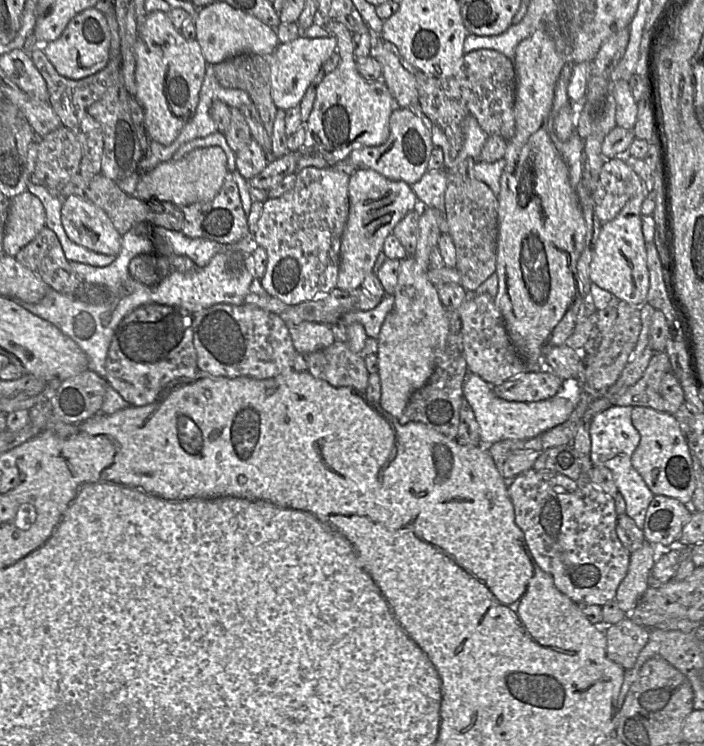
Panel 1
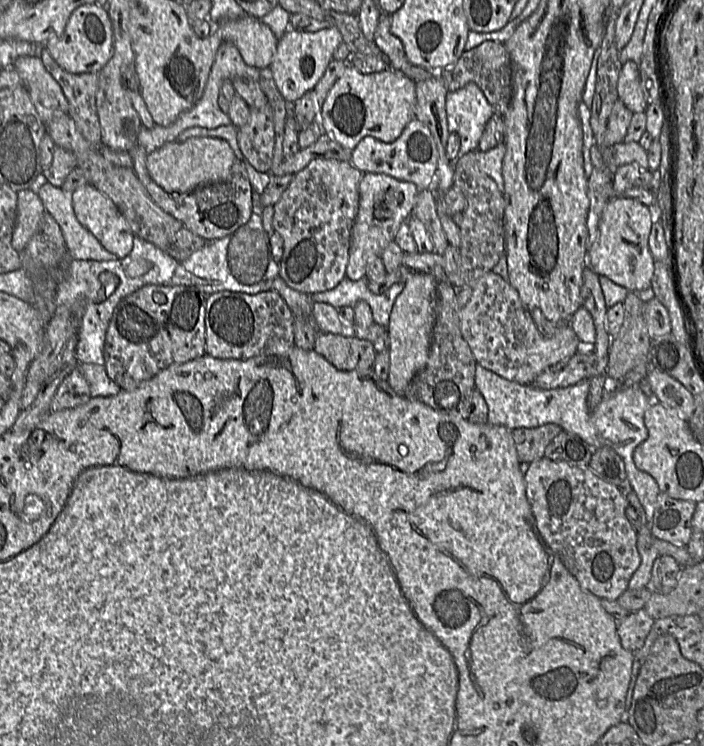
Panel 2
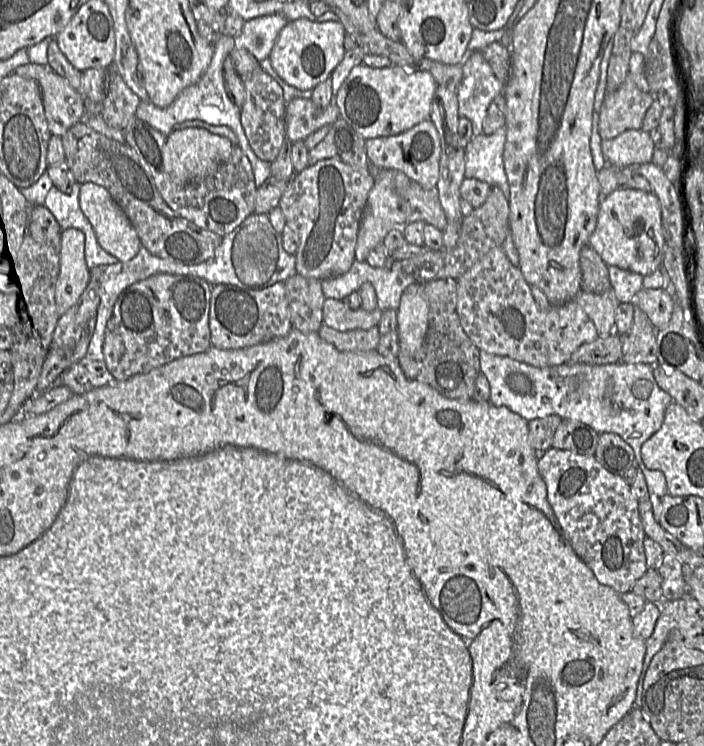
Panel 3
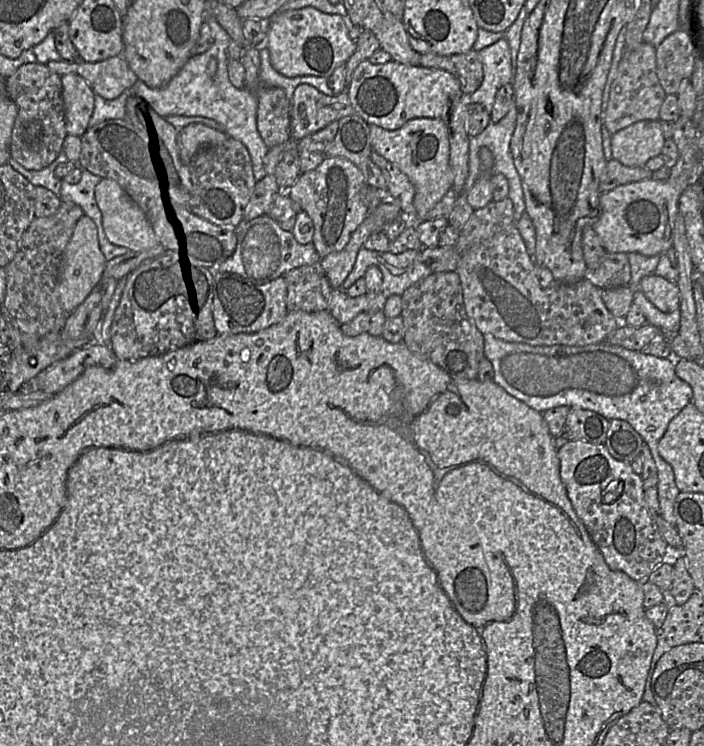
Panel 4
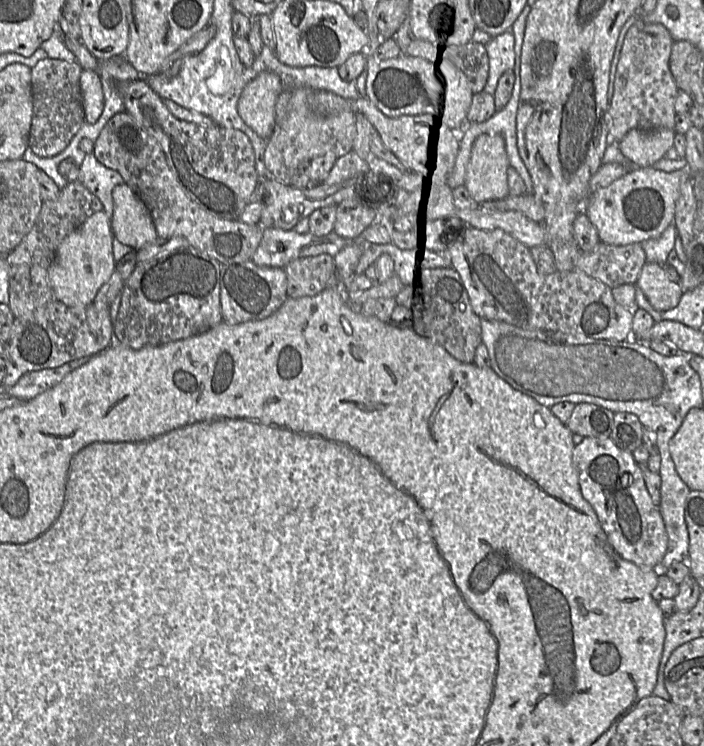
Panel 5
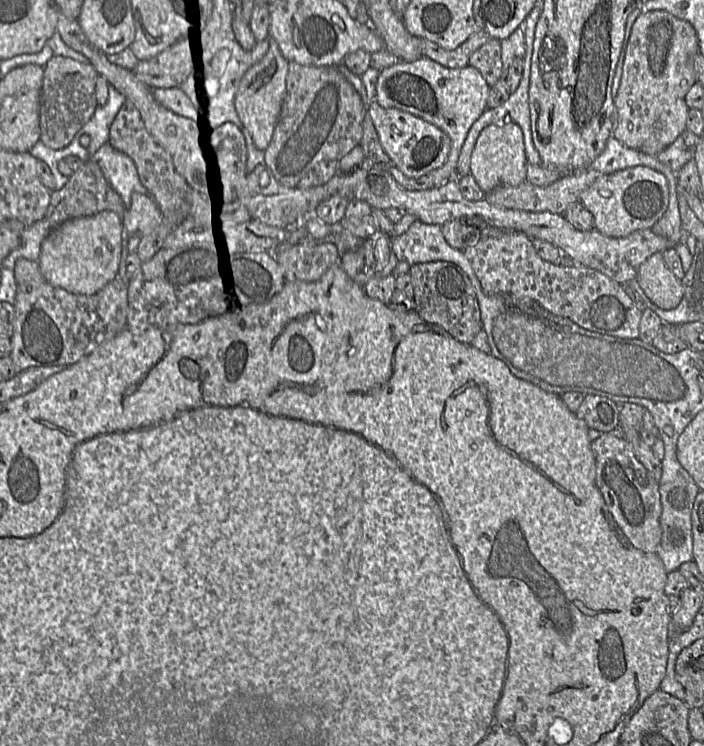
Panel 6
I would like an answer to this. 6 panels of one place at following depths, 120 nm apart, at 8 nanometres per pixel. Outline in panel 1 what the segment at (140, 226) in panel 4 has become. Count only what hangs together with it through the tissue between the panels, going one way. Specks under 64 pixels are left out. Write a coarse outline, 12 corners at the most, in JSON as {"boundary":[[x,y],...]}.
{"boundary":[[75,195],[61,223],[78,245],[120,252],[122,235],[107,213]]}

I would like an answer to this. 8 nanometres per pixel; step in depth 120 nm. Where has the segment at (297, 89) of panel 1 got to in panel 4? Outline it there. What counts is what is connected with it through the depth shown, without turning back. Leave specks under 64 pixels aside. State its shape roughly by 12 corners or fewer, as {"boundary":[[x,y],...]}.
{"boundary":[[312,6],[269,19],[273,68],[328,78],[353,55],[343,16]]}

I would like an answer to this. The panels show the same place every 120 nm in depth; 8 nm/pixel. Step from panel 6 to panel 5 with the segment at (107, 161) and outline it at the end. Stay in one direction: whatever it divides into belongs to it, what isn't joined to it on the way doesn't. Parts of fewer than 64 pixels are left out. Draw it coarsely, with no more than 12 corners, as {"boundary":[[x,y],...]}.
{"boundary":[[90,152],[77,181],[101,201],[111,218],[113,188],[124,183],[120,173]]}

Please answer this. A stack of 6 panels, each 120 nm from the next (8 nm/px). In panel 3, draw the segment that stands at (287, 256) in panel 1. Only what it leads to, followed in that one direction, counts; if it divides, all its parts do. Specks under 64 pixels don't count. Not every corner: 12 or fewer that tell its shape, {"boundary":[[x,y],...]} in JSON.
{"boundary":[[309,165],[278,207],[296,274],[343,275],[375,174]]}

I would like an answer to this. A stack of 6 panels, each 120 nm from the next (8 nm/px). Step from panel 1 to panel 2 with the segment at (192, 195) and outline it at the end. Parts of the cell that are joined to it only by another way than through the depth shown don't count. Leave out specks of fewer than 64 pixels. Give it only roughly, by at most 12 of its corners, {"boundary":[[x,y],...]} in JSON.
{"boundary":[[191,137],[148,154],[165,191],[225,180],[235,158],[224,139]]}

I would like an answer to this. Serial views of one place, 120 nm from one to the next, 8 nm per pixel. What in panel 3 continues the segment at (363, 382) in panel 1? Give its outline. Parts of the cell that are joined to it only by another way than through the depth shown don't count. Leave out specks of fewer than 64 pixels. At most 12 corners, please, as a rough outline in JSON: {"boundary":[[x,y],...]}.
{"boundary":[[322,324],[321,339],[343,352],[376,350],[379,328],[338,331]]}

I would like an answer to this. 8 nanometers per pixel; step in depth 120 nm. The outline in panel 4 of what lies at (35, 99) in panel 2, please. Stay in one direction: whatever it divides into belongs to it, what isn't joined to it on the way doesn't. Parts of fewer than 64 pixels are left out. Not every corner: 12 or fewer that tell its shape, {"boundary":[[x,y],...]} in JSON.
{"boundary":[[80,75],[61,81],[66,131],[81,137],[96,94]]}

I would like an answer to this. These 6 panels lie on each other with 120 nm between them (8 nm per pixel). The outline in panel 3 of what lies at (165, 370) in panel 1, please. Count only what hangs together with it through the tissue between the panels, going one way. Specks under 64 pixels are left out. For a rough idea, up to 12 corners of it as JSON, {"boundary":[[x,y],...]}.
{"boundary":[[213,285],[127,287],[104,334],[116,382],[211,347]]}

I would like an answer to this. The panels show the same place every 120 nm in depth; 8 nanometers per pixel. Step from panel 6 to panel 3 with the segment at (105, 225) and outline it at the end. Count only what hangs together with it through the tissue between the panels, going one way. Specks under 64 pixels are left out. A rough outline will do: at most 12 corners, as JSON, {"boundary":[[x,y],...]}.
{"boundary":[[85,235],[60,236],[55,290],[59,315],[79,299],[90,280]]}

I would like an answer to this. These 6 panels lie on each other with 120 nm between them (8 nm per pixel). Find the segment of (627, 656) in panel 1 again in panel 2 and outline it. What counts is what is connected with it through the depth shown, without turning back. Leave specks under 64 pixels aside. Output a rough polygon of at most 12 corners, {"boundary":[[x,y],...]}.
{"boundary":[[641,608],[617,621],[624,649],[639,650],[654,619]]}

